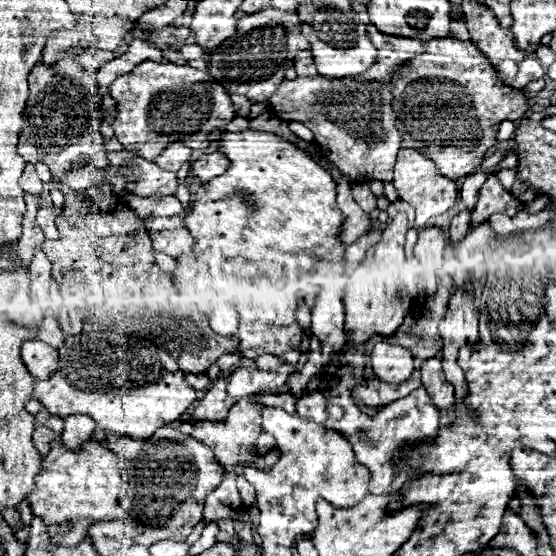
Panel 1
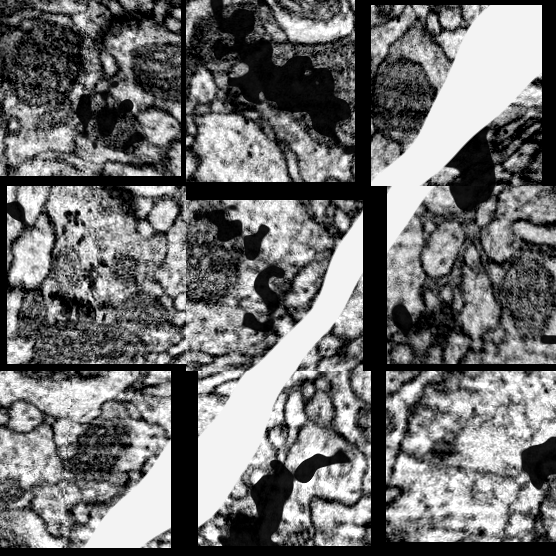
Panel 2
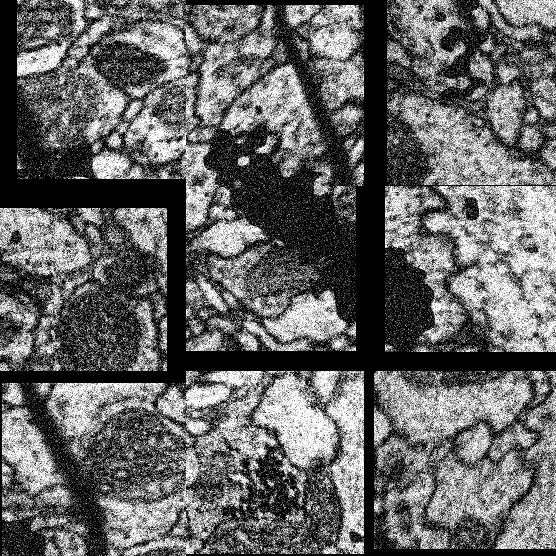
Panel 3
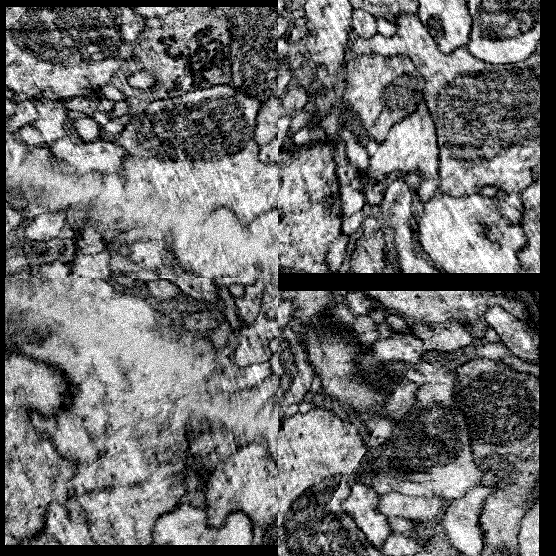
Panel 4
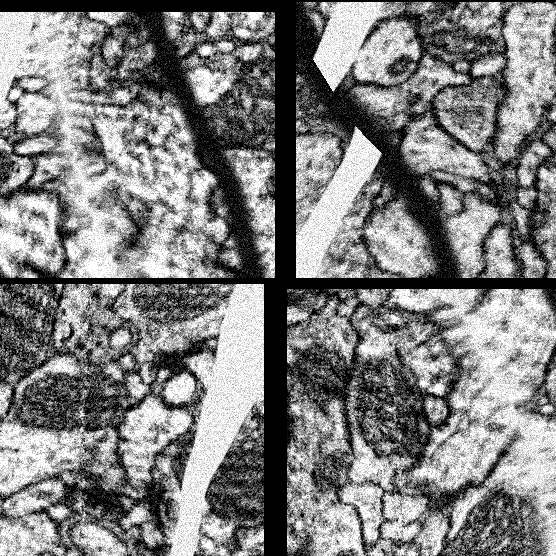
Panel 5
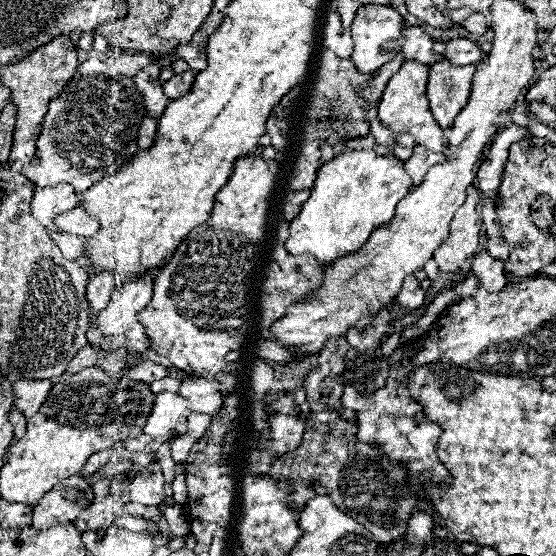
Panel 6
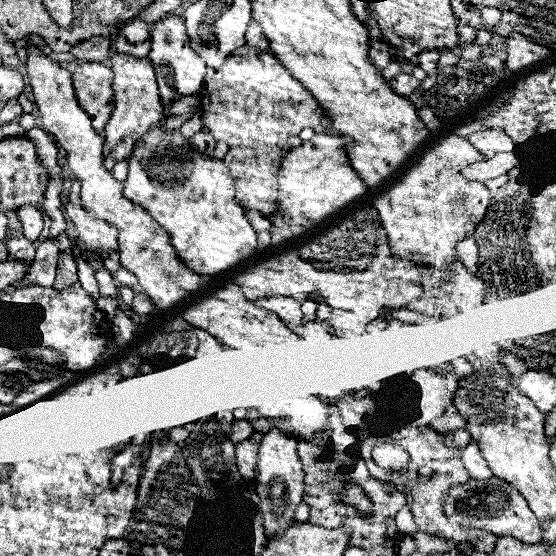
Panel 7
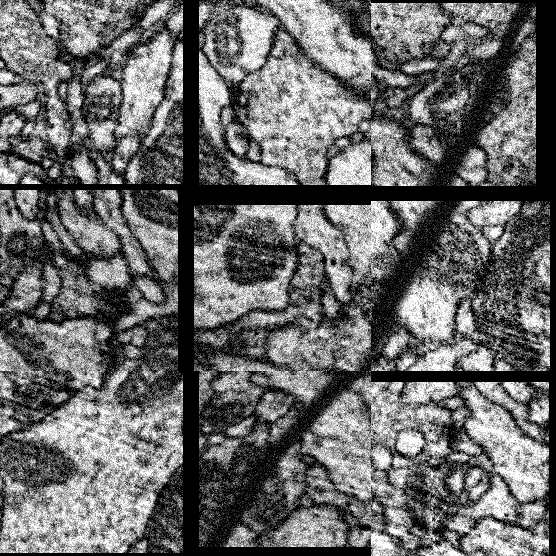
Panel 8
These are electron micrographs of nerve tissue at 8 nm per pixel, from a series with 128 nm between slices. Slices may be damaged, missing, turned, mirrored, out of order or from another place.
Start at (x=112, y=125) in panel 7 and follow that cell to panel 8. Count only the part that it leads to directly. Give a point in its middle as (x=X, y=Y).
(x=143, y=77)

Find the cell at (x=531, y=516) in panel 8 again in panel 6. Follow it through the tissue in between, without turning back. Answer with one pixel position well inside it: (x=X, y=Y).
(x=12, y=515)

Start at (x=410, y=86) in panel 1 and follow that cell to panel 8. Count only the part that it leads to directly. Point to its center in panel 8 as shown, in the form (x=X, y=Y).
(x=102, y=97)

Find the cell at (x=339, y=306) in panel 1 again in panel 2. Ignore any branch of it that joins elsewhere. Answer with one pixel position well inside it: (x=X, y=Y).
(x=307, y=369)

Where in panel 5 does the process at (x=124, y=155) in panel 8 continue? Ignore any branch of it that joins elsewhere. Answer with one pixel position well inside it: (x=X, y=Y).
(x=452, y=196)

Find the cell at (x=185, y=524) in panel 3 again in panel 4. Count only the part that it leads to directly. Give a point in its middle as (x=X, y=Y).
(x=108, y=93)

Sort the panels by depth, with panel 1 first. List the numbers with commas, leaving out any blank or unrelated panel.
1, 2, 3, 4, 5, 6, 7, 8

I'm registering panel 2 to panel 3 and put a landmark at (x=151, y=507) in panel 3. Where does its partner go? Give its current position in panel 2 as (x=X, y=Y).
(x=191, y=322)

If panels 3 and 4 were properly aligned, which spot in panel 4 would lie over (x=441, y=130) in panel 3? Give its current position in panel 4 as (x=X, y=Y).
(x=54, y=282)

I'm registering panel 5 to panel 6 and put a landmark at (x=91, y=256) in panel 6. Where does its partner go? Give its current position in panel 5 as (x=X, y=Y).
(x=382, y=542)

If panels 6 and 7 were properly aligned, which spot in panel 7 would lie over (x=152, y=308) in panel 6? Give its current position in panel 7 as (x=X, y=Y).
(x=404, y=253)

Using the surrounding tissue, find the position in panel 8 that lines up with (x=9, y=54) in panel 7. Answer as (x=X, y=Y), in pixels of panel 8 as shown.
(x=20, y=69)

